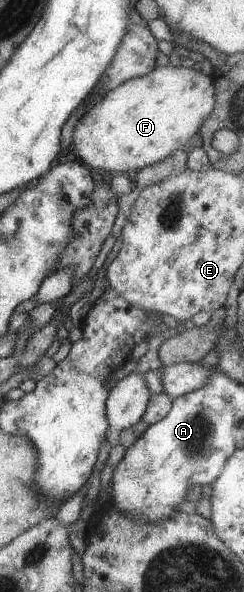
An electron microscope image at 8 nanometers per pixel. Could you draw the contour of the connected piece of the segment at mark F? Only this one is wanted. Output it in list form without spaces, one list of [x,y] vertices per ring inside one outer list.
[[[189,64],[178,67],[155,66],[153,71],[140,78],[123,82],[80,118],[73,132],[73,156],[83,161],[92,171],[112,175],[134,174],[144,167],[163,161],[174,151],[188,148],[189,140],[198,133],[215,105],[216,89],[211,76],[196,71]]]

